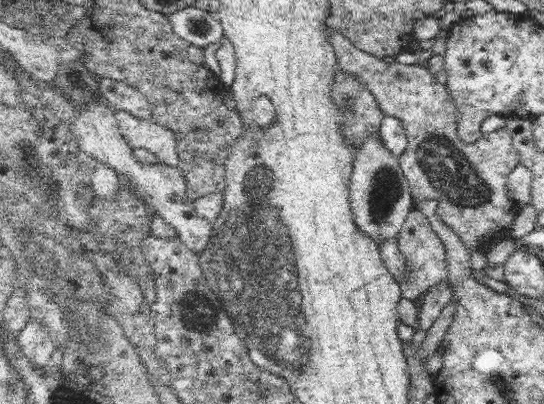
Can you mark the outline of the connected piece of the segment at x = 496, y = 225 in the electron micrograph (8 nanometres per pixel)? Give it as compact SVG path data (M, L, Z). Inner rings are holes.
M326 26L326 29L328 29L330 43L336 51L338 68L346 76L353 76L373 94L384 115L394 116L403 122L407 136L407 147L399 156L399 163L410 183L413 206L417 208L416 202L437 200L438 216L459 236L459 239L469 250L472 270L483 270L488 265L488 259L486 259L486 249L480 251L480 244L484 244L488 238L494 241L505 234L512 228L513 220L518 213L518 208L509 199L509 192L506 188L509 174L521 163L518 149L513 145L512 135L504 126L489 134L482 134L482 137L472 144L462 142L457 133L459 112L453 103L453 98L445 89L446 86L435 79L425 63L416 65L406 65L398 63L398 61L393 61L391 64L386 63L381 58L356 48L345 36L334 32L329 26Z

